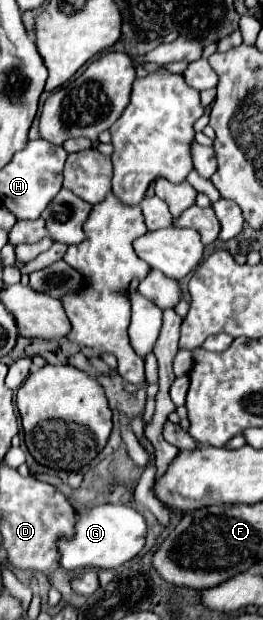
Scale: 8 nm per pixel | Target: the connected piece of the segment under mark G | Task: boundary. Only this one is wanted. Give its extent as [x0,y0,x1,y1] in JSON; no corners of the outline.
[59,505,147,571]

